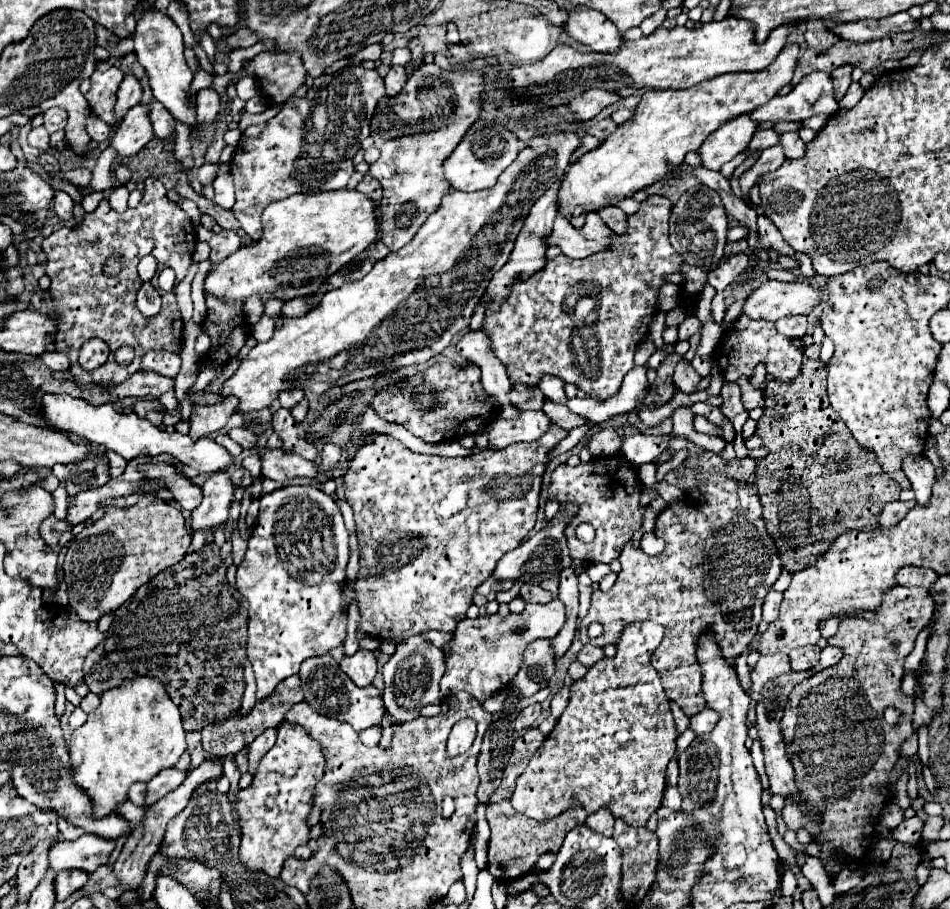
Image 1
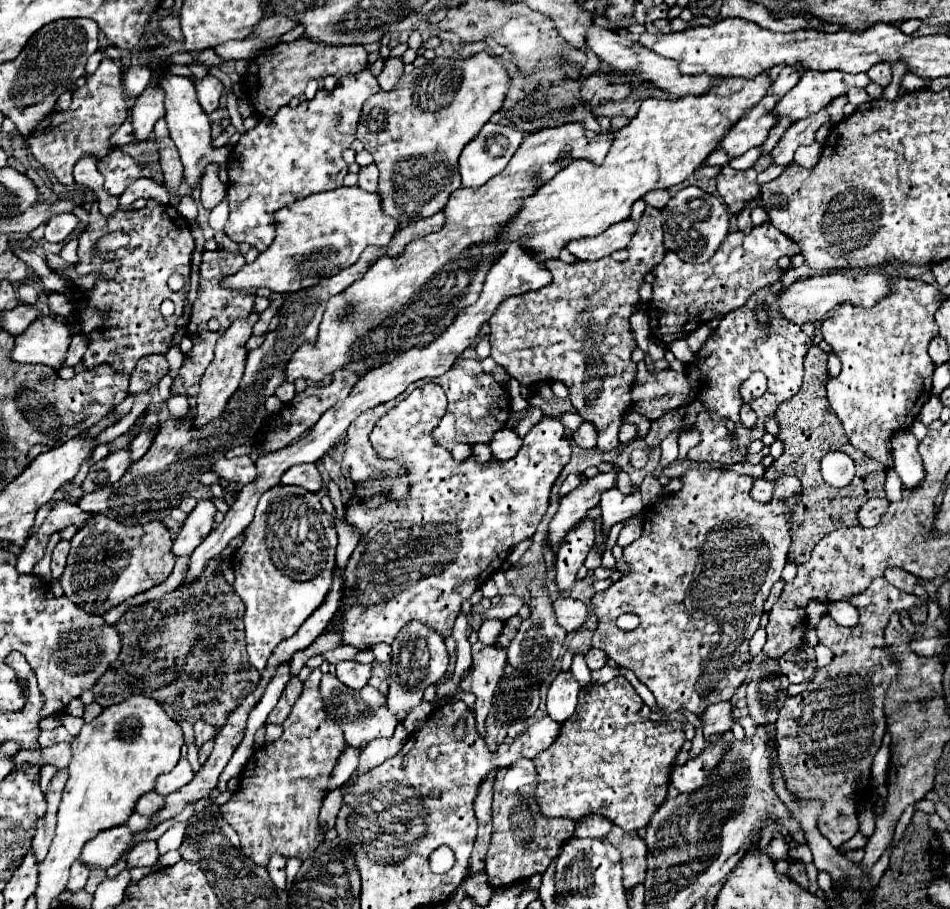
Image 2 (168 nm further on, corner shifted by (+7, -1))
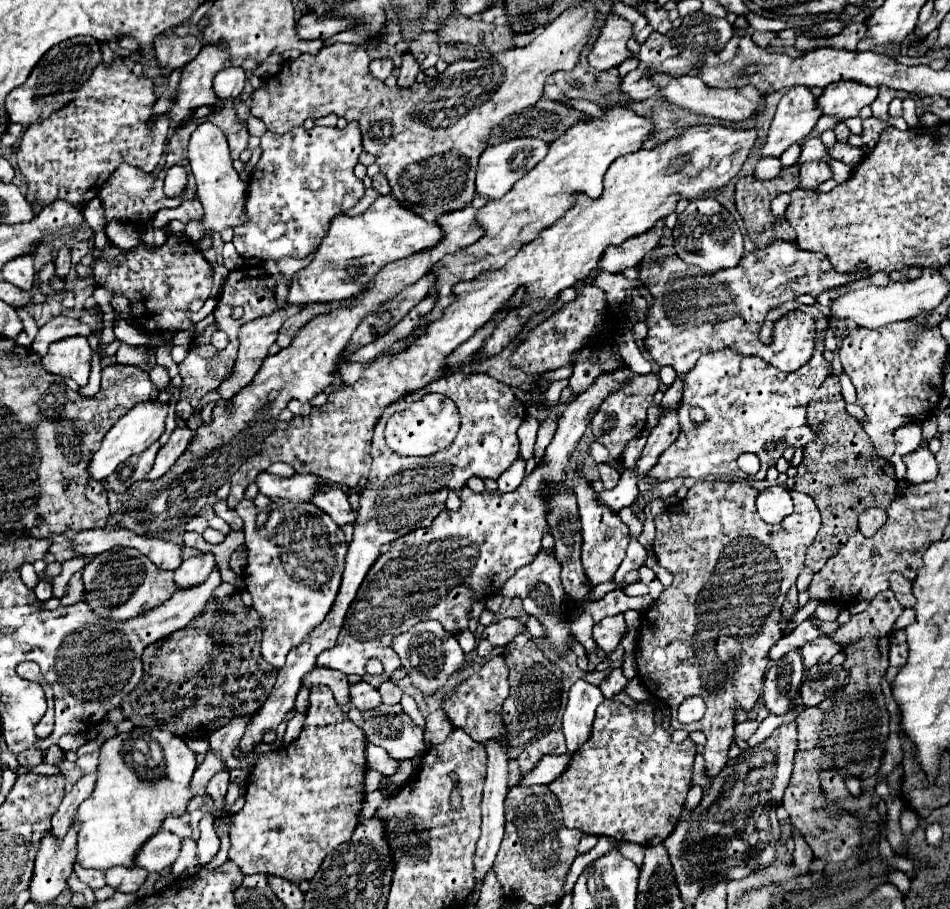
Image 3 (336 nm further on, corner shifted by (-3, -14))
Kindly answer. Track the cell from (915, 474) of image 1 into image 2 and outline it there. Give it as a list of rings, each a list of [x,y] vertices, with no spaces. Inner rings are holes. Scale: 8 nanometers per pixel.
[[[904,431],[896,435],[896,439],[892,439],[894,471],[900,475],[906,489],[914,489],[924,479],[924,463],[916,447],[918,439],[910,431]]]

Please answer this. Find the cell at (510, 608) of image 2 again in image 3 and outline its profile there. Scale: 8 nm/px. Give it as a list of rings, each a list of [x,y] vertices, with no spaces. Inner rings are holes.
[[[498,620],[490,626],[484,628],[484,638],[492,644],[492,646],[506,646],[516,634],[522,632],[522,624],[518,620]]]

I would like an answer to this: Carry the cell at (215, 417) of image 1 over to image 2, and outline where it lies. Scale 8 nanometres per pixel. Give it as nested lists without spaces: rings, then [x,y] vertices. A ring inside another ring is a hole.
[[[250,313],[246,319],[238,319],[234,321],[228,331],[224,333],[222,339],[218,339],[216,343],[216,351],[214,351],[214,359],[208,365],[208,369],[204,371],[202,379],[200,379],[200,393],[198,393],[198,403],[196,403],[196,417],[194,417],[194,427],[204,427],[206,423],[210,423],[212,419],[220,417],[224,413],[224,407],[228,405],[228,399],[234,395],[242,373],[244,373],[244,363],[246,363],[246,351],[244,351],[244,343],[250,339],[252,335],[252,325],[258,321],[258,313]]]

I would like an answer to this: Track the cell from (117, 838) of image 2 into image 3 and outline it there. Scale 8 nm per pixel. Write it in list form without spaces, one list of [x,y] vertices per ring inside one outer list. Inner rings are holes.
[[[160,830],[138,852],[136,866],[146,868],[148,872],[162,872],[164,868],[170,868],[178,858],[182,842],[184,840],[180,836],[174,836],[172,832]]]

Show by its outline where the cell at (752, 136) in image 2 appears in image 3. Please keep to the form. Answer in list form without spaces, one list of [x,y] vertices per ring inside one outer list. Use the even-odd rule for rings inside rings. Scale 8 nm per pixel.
[[[808,86],[790,88],[778,104],[772,128],[762,146],[762,156],[780,156],[788,146],[802,142],[820,116],[818,98]]]

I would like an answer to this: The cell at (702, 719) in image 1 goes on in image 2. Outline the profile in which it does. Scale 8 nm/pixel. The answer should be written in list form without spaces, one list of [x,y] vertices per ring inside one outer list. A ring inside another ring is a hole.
[[[730,701],[706,707],[704,715],[700,715],[700,723],[702,723],[702,731],[704,731],[706,739],[714,733],[726,733],[732,729],[734,719],[732,719],[730,711],[732,711]]]

